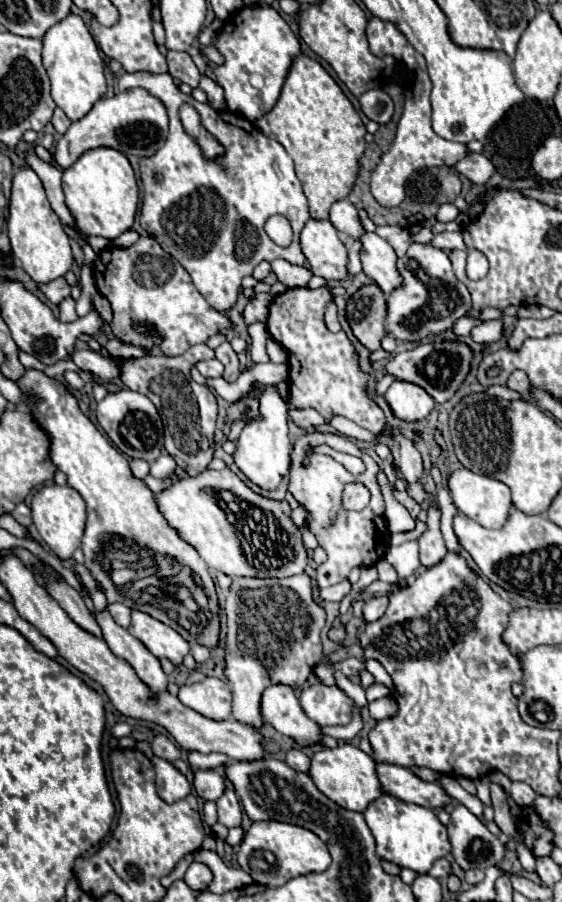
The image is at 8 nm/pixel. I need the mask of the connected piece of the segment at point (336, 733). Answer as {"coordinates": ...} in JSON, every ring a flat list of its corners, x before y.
{"coordinates":[[354,708,354,716,352,716,352,722,350,722,350,724,346,724,346,726,322,728,322,732,324,732,326,736,334,736,334,738,340,740,340,742,348,742,348,740,352,740,360,730,362,730,362,720,360,720,360,712,358,712,358,708]]}

